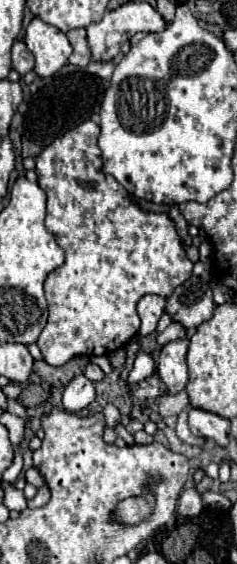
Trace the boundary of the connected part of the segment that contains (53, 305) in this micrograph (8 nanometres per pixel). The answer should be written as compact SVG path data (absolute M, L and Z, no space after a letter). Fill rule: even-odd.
M84 121L78 127L66 131L62 137L54 139L36 157L38 185L48 195L46 227L54 233L56 243L64 249L66 255L64 265L54 269L44 281L50 315L36 345L40 347L44 361L50 365L66 365L76 355L96 357L122 349L132 337L138 335L138 301L144 295L170 297L174 287L182 285L192 275L192 261L186 257L170 217L164 213L142 211L128 199L130 195L120 183L116 183L114 177L98 173L98 167L102 165L100 149L96 145L98 133L100 127L96 123Z

